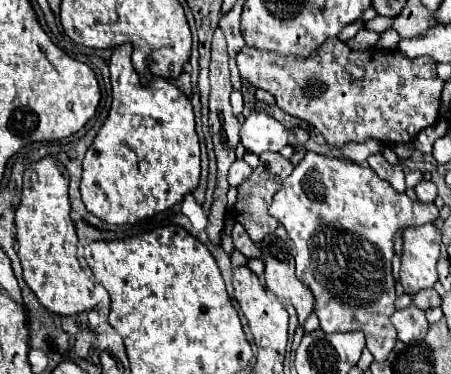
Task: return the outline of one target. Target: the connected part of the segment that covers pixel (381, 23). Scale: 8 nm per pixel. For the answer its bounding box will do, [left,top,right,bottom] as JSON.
[366,16,394,32]

